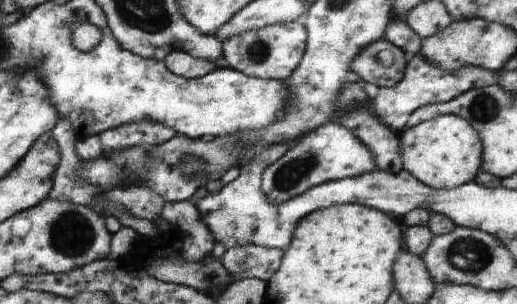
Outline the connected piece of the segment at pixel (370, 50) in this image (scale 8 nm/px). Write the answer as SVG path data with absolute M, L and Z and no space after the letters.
M377 39L369 43L351 63L354 77L379 88L397 85L405 75L405 52L389 41Z

